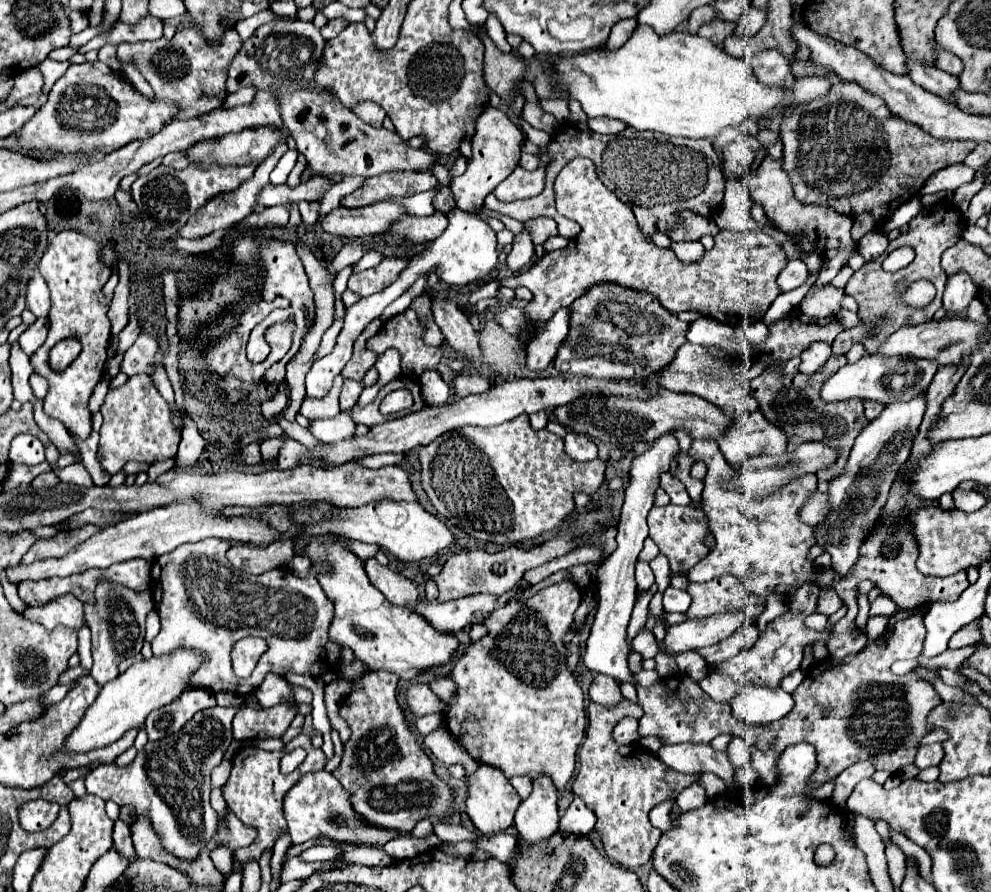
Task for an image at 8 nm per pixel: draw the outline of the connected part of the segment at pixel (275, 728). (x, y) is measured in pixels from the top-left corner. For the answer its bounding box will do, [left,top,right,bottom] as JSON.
[234,706,296,740]

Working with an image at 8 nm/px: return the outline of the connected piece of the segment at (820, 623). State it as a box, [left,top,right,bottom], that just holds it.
[806,612,828,630]

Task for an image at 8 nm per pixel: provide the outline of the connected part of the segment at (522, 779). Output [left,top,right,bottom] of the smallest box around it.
[510,776,532,800]

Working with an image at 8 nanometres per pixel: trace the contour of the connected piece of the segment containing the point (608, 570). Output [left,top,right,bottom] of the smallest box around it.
[582,434,678,684]

